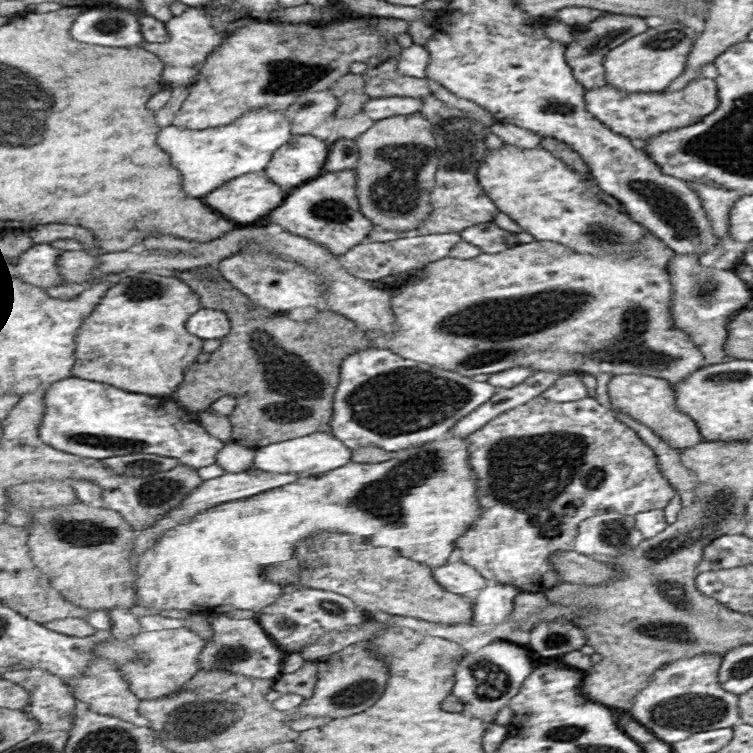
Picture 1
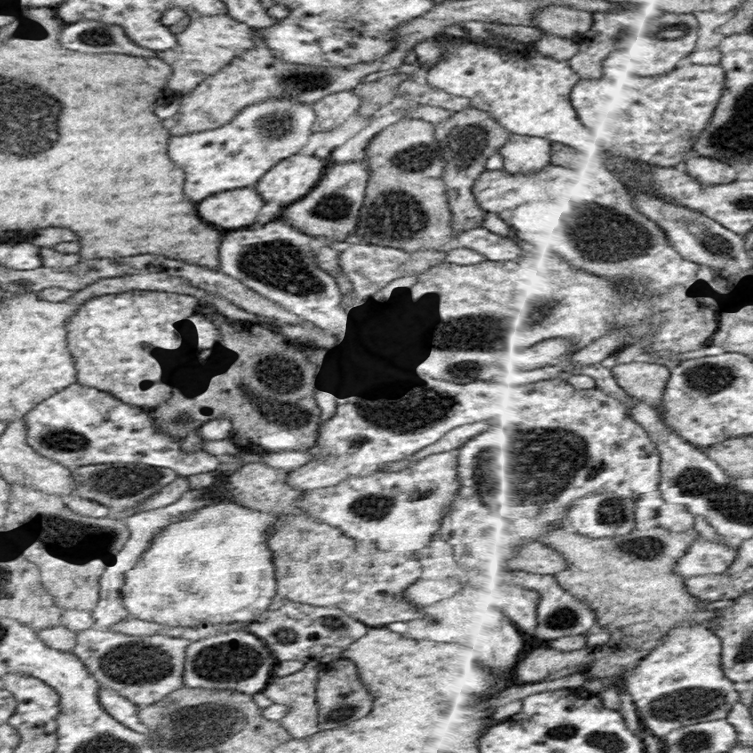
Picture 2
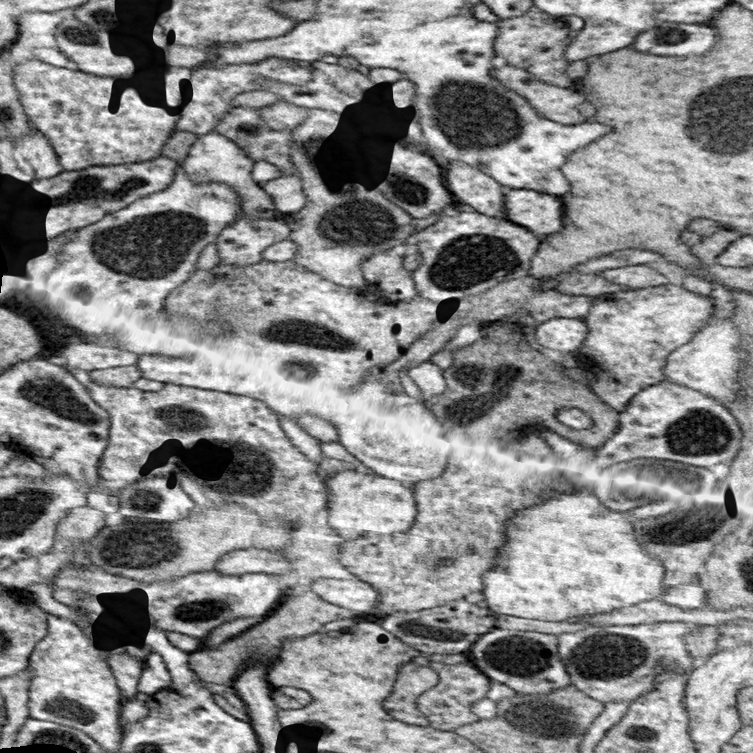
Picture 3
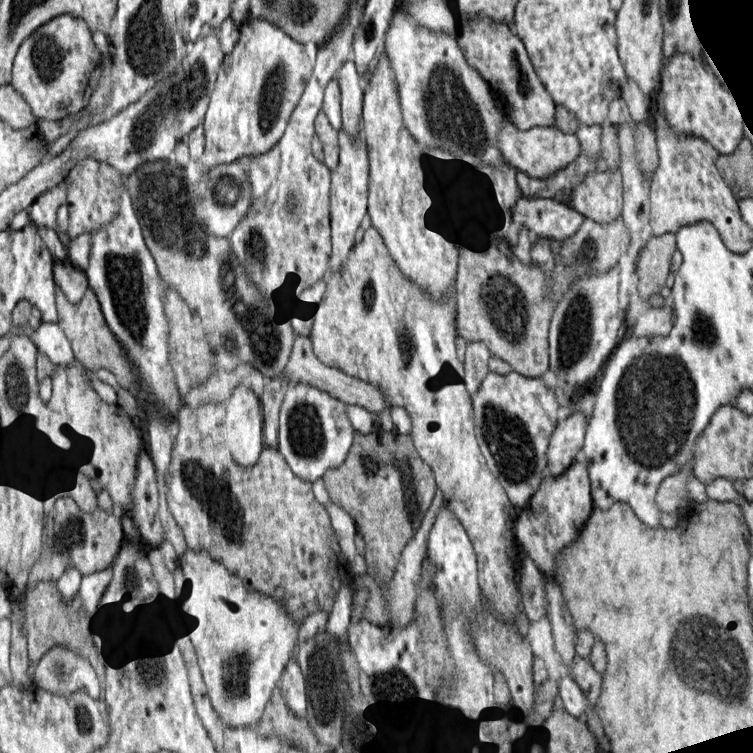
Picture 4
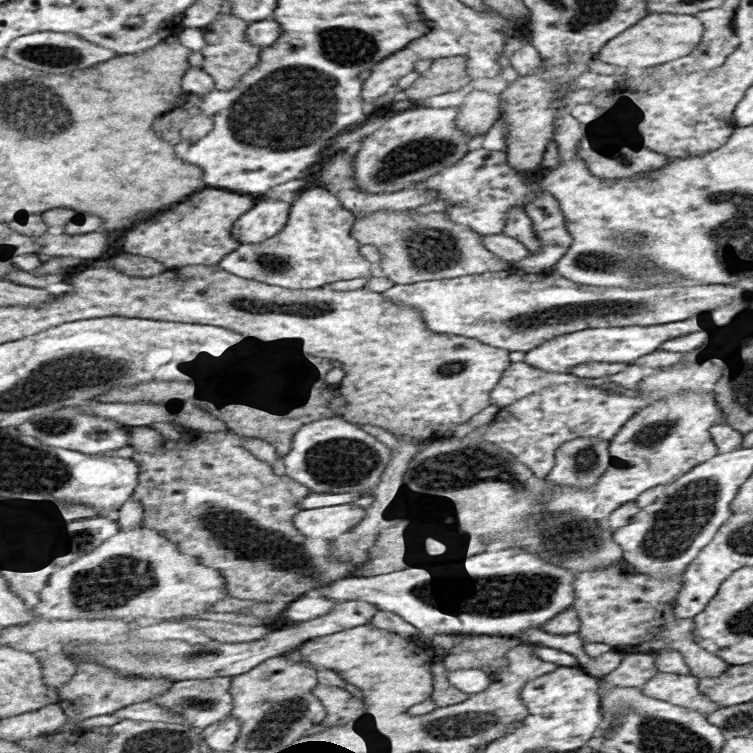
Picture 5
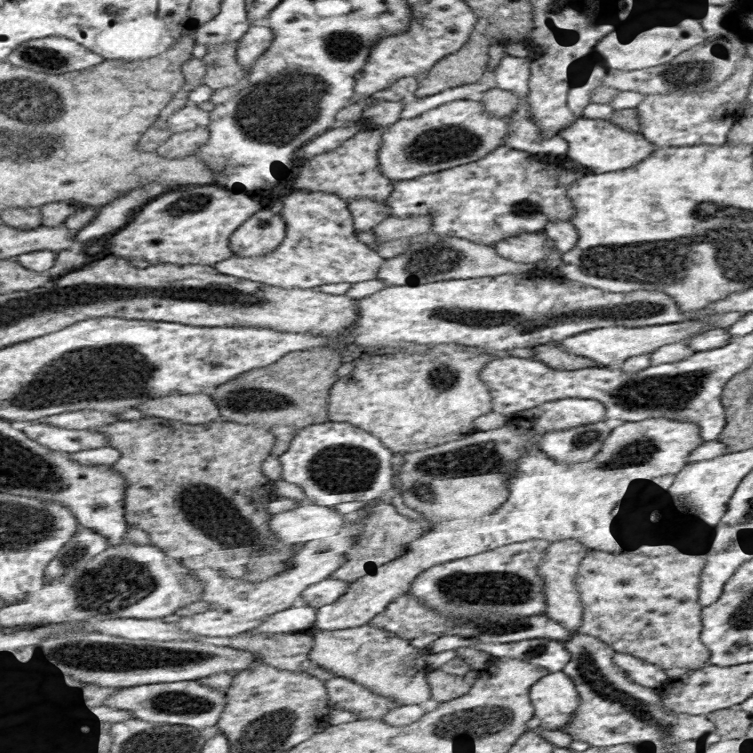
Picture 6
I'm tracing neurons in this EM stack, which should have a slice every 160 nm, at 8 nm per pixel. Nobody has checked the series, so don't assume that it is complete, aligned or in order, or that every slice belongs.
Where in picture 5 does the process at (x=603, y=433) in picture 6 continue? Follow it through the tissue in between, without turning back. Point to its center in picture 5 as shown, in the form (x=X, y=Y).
(x=580, y=463)

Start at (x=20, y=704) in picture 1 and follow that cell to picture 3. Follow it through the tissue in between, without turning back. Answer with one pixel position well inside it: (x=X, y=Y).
(x=750, y=701)

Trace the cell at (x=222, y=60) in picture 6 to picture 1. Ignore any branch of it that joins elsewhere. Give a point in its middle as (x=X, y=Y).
(x=192, y=35)

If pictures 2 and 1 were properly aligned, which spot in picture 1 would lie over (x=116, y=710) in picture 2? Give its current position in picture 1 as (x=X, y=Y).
(x=118, y=704)

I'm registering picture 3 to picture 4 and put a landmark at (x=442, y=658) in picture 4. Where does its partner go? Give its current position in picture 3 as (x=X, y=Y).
(x=671, y=375)

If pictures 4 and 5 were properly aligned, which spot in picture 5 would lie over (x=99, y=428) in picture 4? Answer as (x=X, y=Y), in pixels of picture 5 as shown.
(x=386, y=658)

